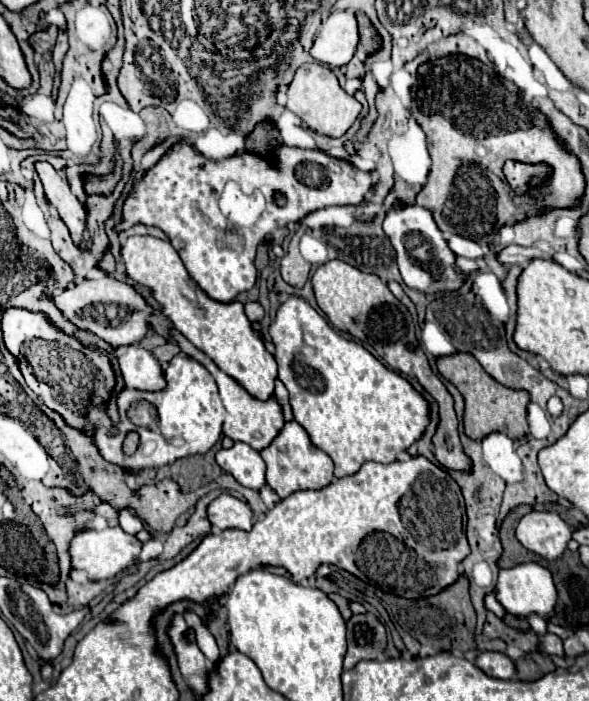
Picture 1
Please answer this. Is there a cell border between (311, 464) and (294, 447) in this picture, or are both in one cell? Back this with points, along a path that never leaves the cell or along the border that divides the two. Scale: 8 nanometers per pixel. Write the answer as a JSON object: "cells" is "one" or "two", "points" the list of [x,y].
{"cells":"one","points":[[298,456]]}

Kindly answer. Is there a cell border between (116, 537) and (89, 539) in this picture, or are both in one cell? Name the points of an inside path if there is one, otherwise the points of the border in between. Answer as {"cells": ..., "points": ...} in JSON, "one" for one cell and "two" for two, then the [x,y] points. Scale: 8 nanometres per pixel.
{"cells":"one","points":[[102,540]]}

